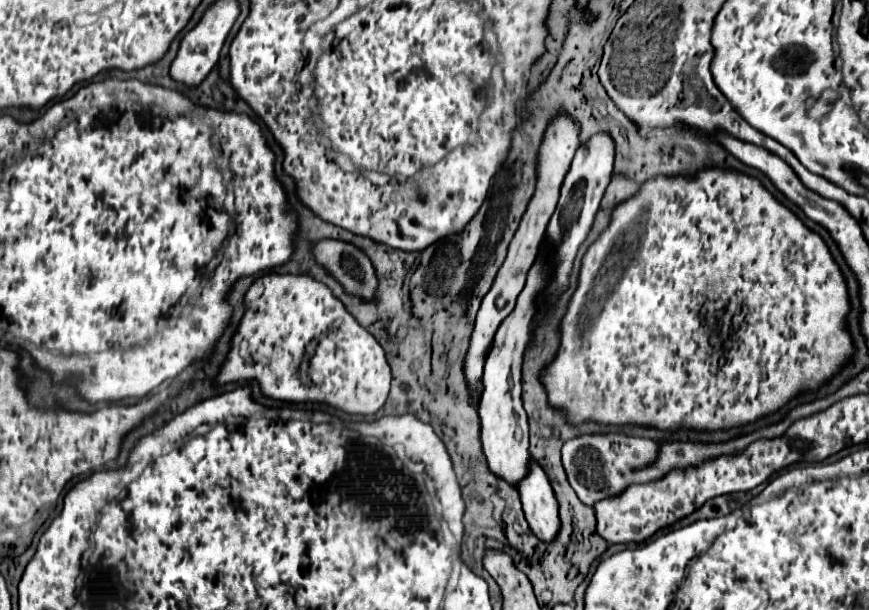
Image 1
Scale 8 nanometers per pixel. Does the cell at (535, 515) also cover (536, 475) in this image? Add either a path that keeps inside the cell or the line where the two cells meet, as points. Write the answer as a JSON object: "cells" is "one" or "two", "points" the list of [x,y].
{"cells":"one","points":[[537,514]]}

